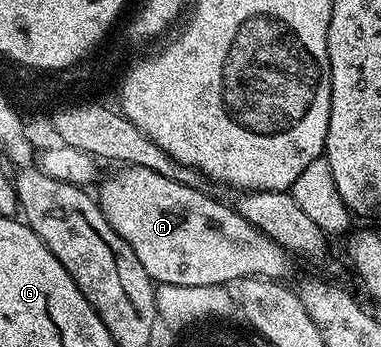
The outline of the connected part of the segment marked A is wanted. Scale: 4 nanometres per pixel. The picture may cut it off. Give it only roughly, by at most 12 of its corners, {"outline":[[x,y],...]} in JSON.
{"outline":[[124,165],[97,201],[152,282],[286,279],[231,204]]}

